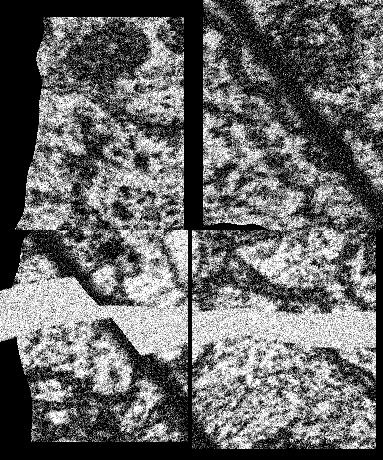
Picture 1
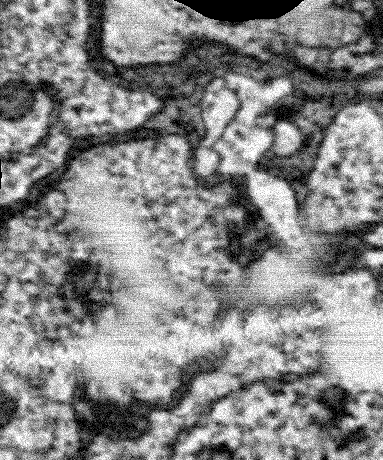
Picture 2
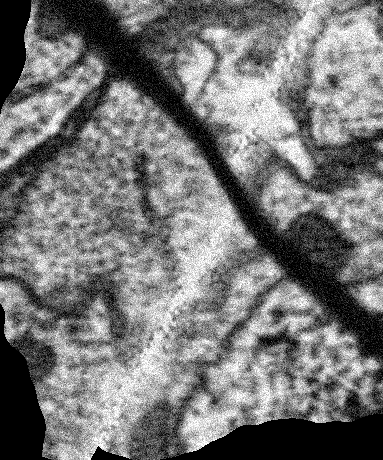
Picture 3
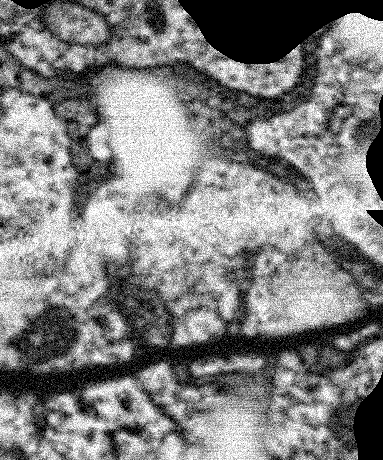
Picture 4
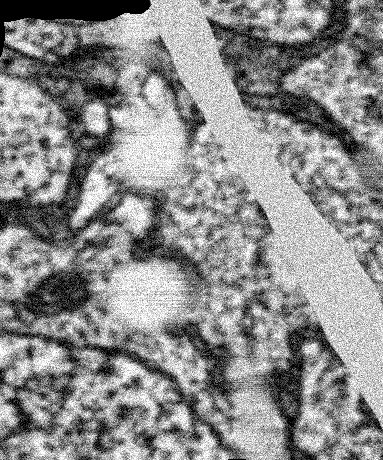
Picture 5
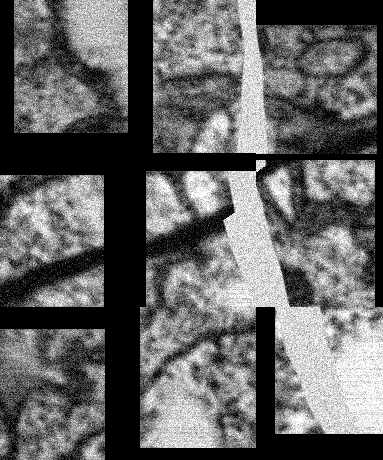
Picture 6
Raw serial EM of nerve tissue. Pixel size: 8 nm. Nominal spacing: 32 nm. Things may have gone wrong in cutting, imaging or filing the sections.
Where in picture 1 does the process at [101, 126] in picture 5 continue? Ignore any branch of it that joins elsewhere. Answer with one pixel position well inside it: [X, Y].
[102, 282]

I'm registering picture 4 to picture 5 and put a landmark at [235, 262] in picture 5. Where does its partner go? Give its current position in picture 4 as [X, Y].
[215, 307]

